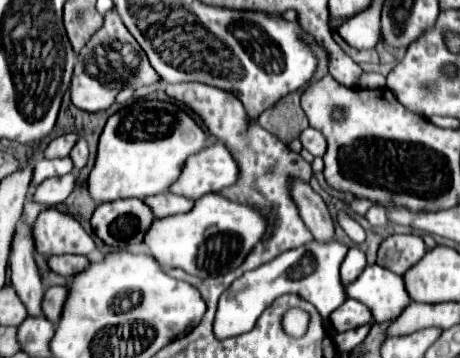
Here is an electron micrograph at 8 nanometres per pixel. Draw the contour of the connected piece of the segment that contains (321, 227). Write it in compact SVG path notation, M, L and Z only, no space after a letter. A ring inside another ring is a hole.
M294 180L290 184L290 192L298 204L300 216L304 224L310 228L318 242L328 242L334 238L334 220L328 212L326 202L310 188L310 184Z

